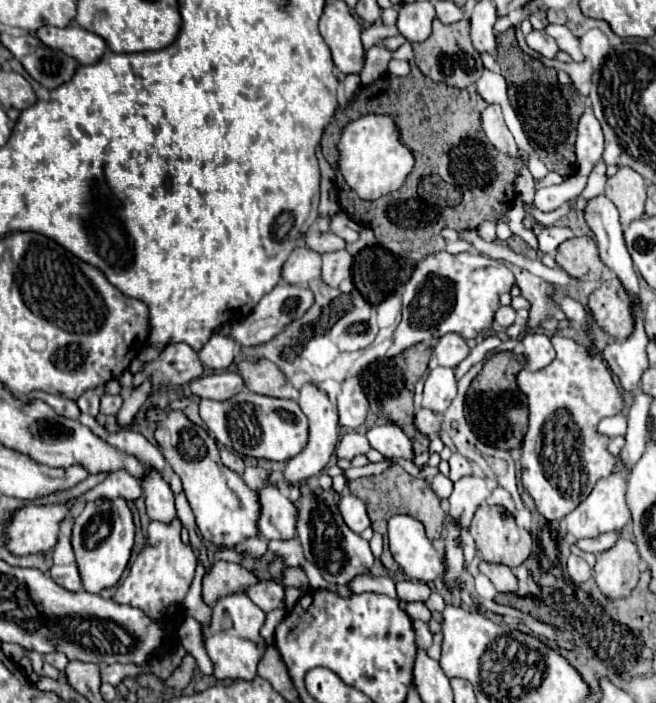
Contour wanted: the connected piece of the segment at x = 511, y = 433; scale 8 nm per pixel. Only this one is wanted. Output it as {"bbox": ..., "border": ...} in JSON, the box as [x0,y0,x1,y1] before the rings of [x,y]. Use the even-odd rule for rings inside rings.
{"bbox":[464,351,528,451],"border":[[[502,351],[492,355],[484,363],[482,373],[478,373],[478,377],[474,377],[474,381],[470,383],[470,389],[466,393],[464,415],[470,429],[478,439],[482,439],[482,443],[504,451],[518,449],[522,445],[522,439],[528,429],[528,403],[526,395],[518,389],[516,375],[524,367],[526,367],[524,355]]]}

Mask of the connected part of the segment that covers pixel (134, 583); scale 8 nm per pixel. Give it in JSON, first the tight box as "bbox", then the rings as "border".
{"bbox":[112,521,198,635],"border":[[[152,521],[148,527],[148,543],[142,547],[130,567],[128,577],[112,597],[116,603],[128,603],[132,607],[142,609],[154,623],[160,623],[166,629],[166,635],[170,635],[174,629],[174,621],[166,613],[166,607],[184,601],[198,565],[194,551],[182,543],[180,529],[180,521],[174,521],[170,525]]]}

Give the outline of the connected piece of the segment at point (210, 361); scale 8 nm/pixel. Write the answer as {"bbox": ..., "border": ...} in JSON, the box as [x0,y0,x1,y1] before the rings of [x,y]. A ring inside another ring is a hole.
{"bbox":[200,334,234,371],"border":[[[213,334],[212,339],[202,347],[200,361],[204,367],[220,371],[228,369],[234,363],[234,341],[230,337],[220,334]]]}

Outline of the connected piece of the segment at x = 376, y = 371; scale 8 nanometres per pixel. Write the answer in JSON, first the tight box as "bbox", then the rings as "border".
{"bbox":[364,345,430,455],"border":[[[416,345],[410,351],[406,351],[400,357],[392,357],[392,359],[380,359],[376,363],[370,365],[370,369],[364,373],[364,385],[366,385],[366,395],[370,401],[372,411],[382,417],[382,419],[390,419],[392,423],[396,423],[414,443],[414,453],[420,455],[428,449],[428,437],[420,435],[420,431],[414,427],[414,385],[420,379],[420,375],[426,371],[428,365],[428,355],[430,349],[426,345]]]}

